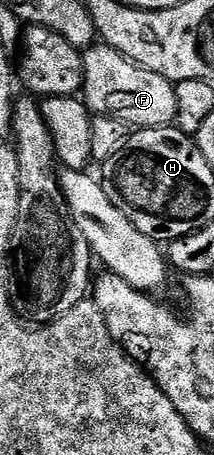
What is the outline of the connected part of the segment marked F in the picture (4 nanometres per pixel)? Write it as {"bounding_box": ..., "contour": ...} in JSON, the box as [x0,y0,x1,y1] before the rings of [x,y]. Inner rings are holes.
{"bounding_box":[83,43,177,129],"contour":[[[104,43],[94,44],[92,49],[84,50],[85,82],[83,100],[94,114],[103,117],[114,117],[125,121],[128,125],[143,129],[159,129],[169,127],[177,120],[176,91],[174,82],[168,81],[155,71],[147,71],[142,65],[128,61],[119,51],[115,51]]]}

